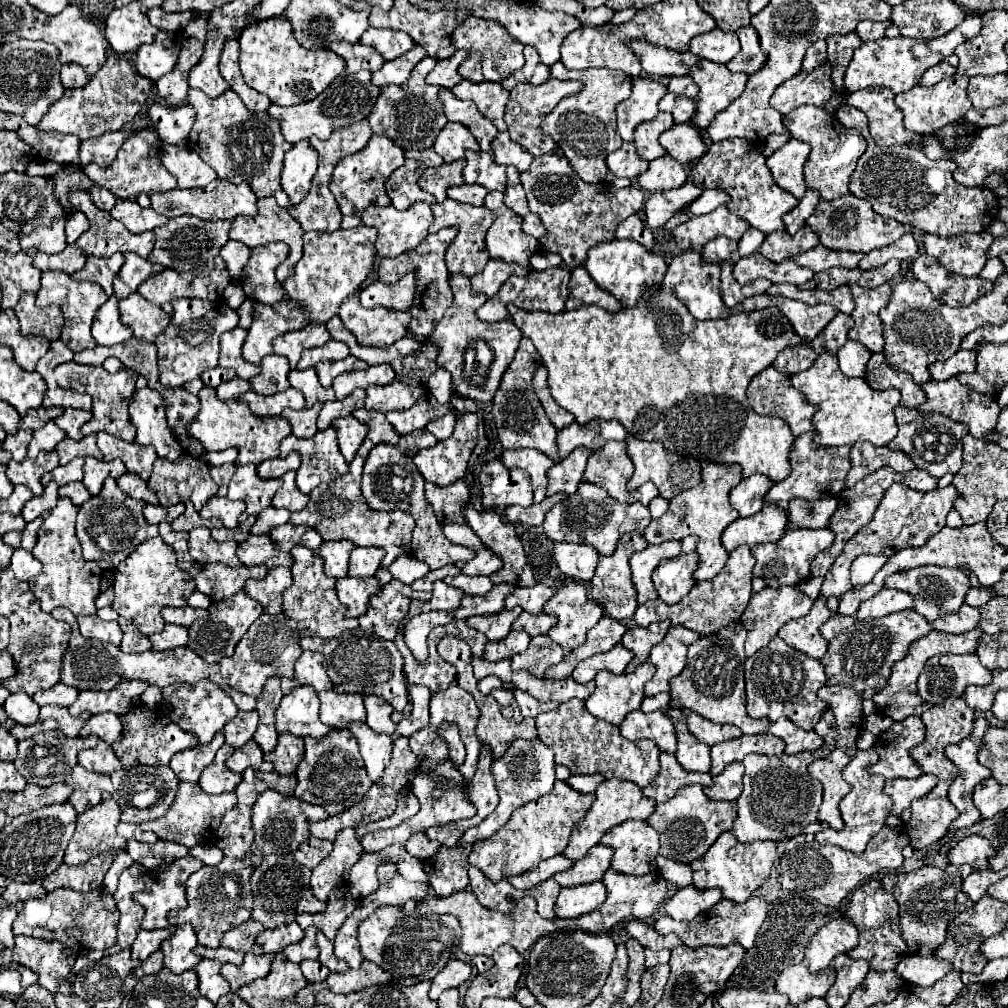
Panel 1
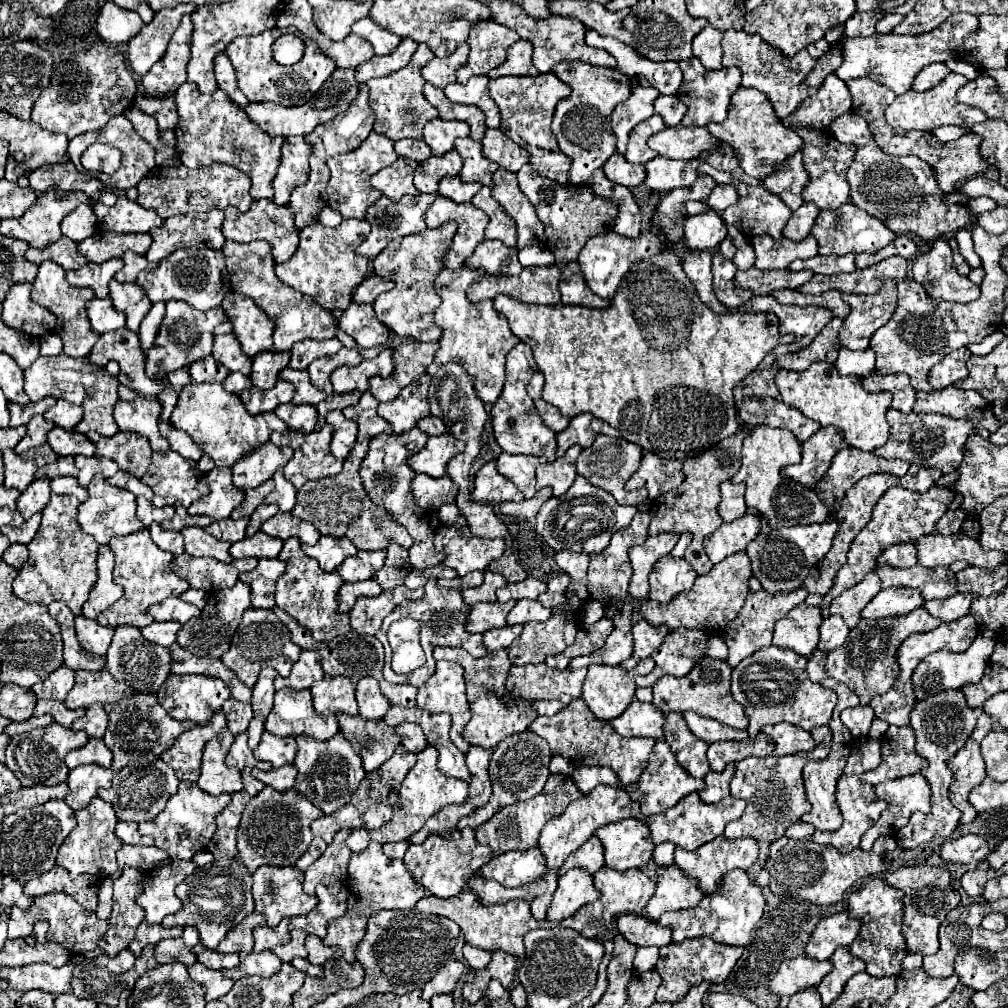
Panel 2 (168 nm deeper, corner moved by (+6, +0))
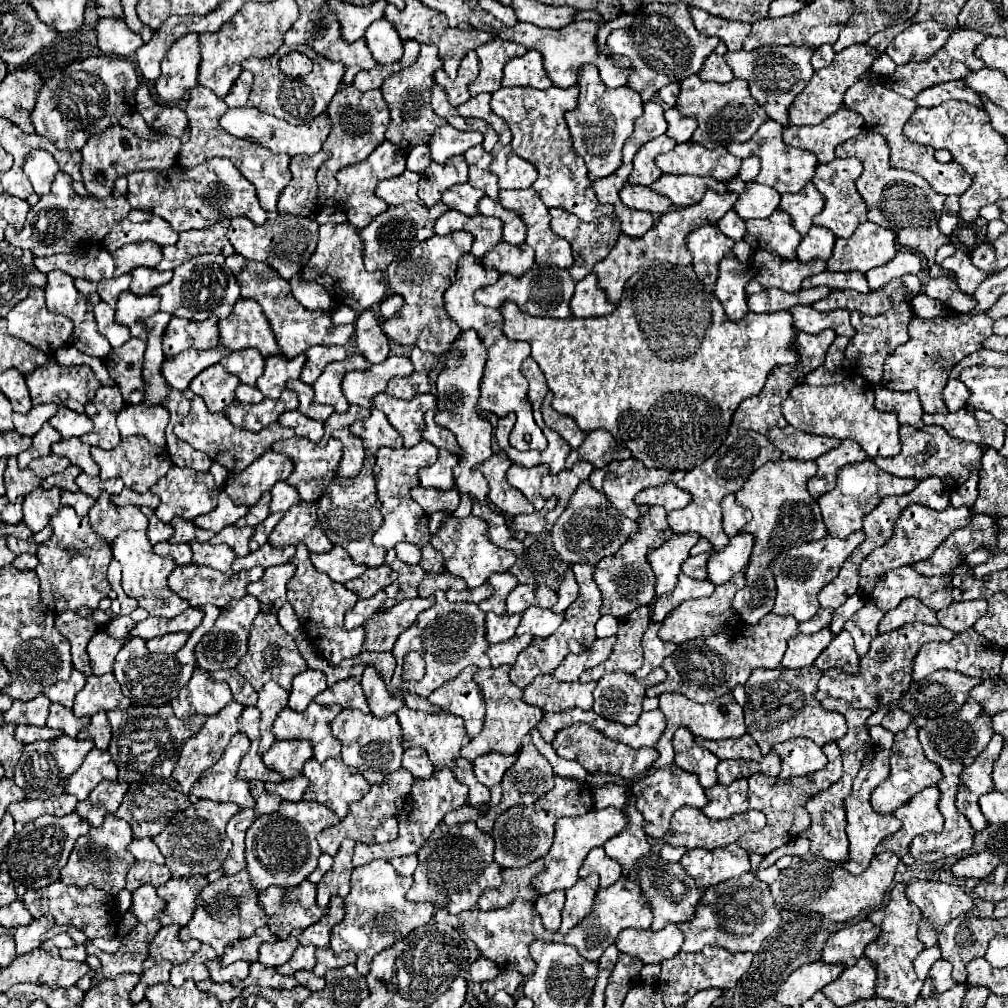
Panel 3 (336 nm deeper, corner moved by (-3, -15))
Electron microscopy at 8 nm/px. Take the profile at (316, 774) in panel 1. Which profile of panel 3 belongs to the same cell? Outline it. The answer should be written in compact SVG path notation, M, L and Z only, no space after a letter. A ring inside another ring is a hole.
M311 757L303 767L303 775L309 779L303 799L329 807L339 819L343 819L349 805L359 801L371 787L361 773L345 767L341 757L323 763Z

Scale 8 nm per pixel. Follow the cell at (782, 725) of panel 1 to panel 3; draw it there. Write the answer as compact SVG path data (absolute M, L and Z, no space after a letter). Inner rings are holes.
M795 737L789 741L777 743L773 749L779 753L783 761L783 769L779 775L785 779L809 775L827 765L827 757L821 751L821 747L805 737Z

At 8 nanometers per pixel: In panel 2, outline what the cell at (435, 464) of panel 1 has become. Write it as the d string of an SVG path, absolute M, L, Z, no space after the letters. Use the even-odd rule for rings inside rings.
M448 432L442 436L430 436L426 446L418 454L408 458L408 466L414 472L424 472L432 478L440 478L446 474L448 460L460 454L462 448L464 448L464 442Z

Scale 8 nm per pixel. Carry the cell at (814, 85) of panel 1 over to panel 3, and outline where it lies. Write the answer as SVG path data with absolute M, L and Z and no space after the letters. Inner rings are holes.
M765 47L755 51L737 51L725 53L727 65L733 69L735 79L745 79L749 83L751 95L757 99L759 107L777 123L789 127L789 107L793 105L795 97L807 87L809 79L813 77L815 69L811 65L811 55L807 47Z

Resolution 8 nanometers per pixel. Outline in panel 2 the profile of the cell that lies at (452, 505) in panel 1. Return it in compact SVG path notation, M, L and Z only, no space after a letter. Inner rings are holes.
M416 474L416 478L410 484L410 490L416 504L428 512L438 510L442 504L454 502L458 494L458 486L448 476L430 478L424 474Z

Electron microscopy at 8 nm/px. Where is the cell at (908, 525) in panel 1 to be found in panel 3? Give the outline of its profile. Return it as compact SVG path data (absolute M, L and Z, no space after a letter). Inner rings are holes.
M917 503L909 505L899 515L895 529L893 529L893 537L883 547L869 553L865 557L865 561L859 565L859 593L863 593L863 595L871 593L875 583L881 579L881 575L885 575L885 571L927 559L949 537L951 531L965 527L969 523L969 519L971 519L971 511L967 507L955 509L949 505L943 511L935 511L935 509L929 509L925 505L917 505Z

